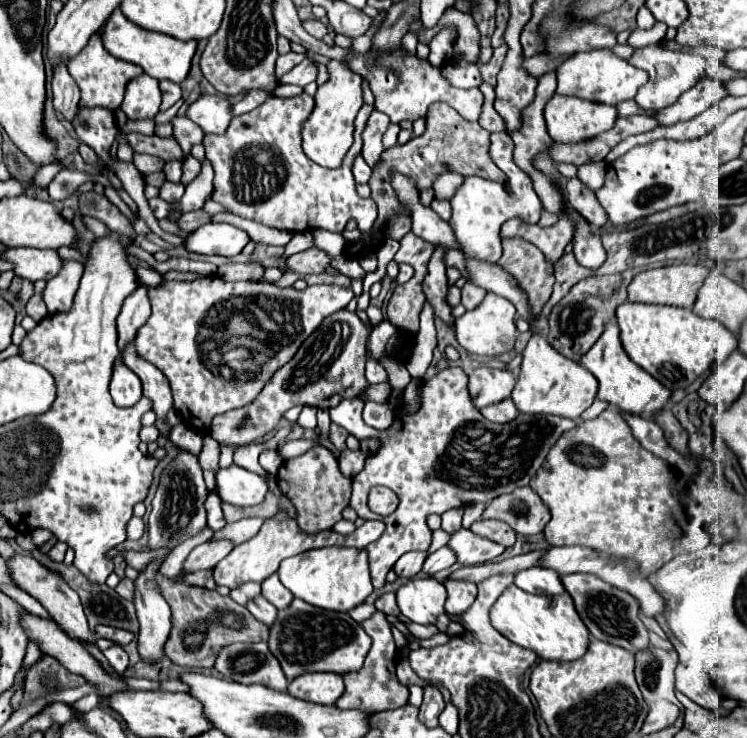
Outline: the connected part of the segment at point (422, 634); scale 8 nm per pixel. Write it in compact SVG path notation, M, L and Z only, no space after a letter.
M407 621L405 627L409 629L409 633L417 639L427 639L427 637L433 637L437 633L437 627L435 625L419 625L419 623L411 623Z

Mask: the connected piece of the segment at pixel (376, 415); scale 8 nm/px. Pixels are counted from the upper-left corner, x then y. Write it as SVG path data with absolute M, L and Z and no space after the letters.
M361 397L365 401L365 409L363 409L363 421L379 431L385 431L389 427L389 423L393 423L395 417L395 409L391 405L379 405L373 401L367 401L367 397Z

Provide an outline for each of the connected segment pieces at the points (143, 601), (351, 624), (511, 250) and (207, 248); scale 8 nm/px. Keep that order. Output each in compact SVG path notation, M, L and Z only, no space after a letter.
M153 563L145 573L139 573L139 579L135 581L135 609L141 625L137 651L145 663L157 663L165 655L163 647L171 631L171 609L159 593L155 573L157 565Z
M293 599L287 609L277 613L277 621L269 633L269 649L281 663L289 681L311 671L333 671L343 675L361 669L371 649L371 637L347 613L329 613Z
M503 239L501 243L503 255L497 263L501 263L501 269L515 277L517 283L521 283L531 313L539 317L555 283L553 265L549 265L545 255L525 239Z
M207 223L187 235L183 247L201 255L237 255L249 243L249 235L229 223Z

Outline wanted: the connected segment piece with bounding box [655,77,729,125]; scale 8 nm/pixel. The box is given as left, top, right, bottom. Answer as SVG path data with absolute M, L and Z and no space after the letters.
M703 77L693 89L685 91L669 109L661 109L657 117L659 125L675 125L679 121L687 121L709 109L713 103L719 103L723 97L727 97L725 83L719 79Z

